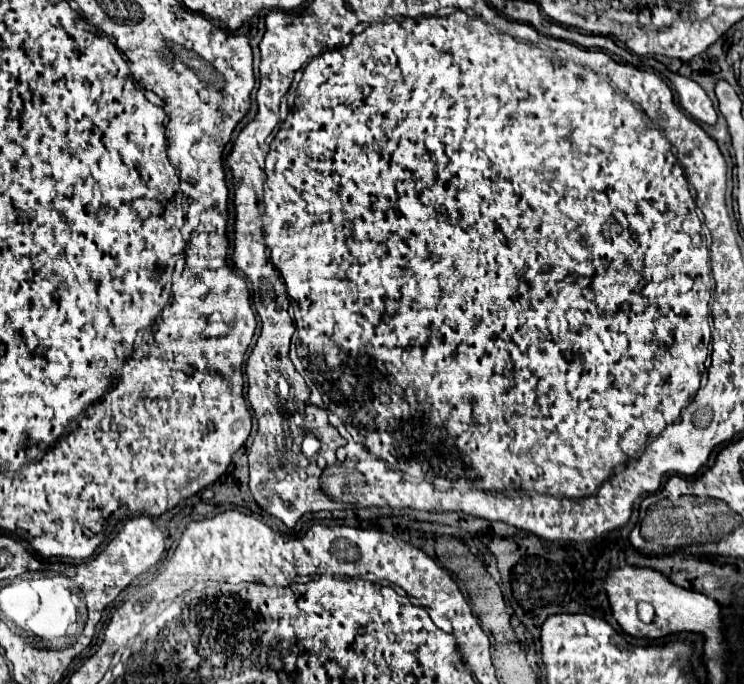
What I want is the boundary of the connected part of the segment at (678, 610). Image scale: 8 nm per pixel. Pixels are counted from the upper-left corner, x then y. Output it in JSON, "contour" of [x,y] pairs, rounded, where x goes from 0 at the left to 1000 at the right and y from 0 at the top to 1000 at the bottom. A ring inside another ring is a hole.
{"contour":[[[829,829],[813,841],[813,867],[819,873],[821,893],[827,893],[827,905],[835,920],[848,931],[870,931],[870,934],[888,934],[915,924],[941,925],[948,934],[945,953],[948,963],[977,958],[976,939],[972,934],[972,908],[969,908],[969,887],[948,873],[945,867],[918,861],[902,852],[894,841],[880,832],[870,829]],[[856,879],[875,879],[883,896],[880,911],[870,914],[856,899]]]}

